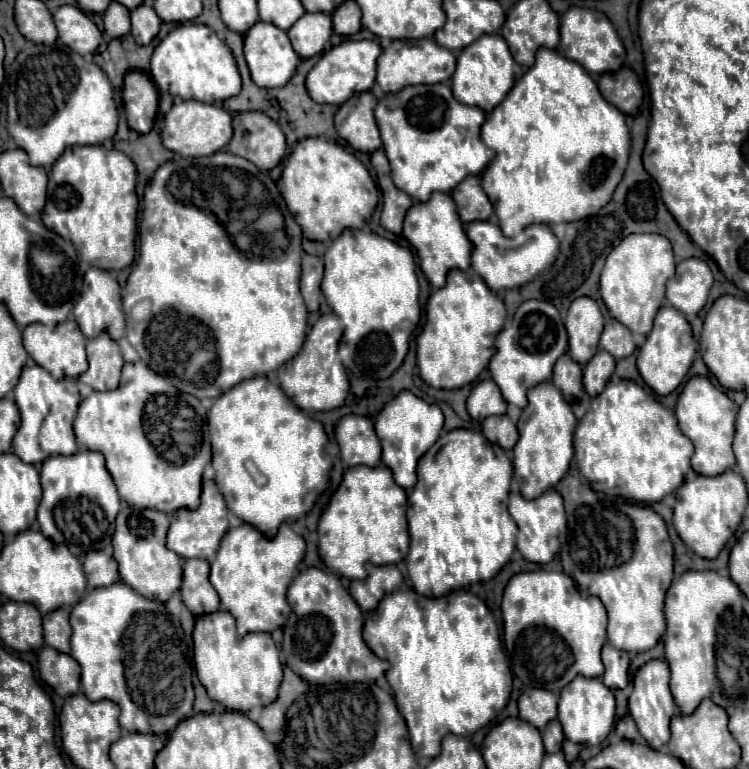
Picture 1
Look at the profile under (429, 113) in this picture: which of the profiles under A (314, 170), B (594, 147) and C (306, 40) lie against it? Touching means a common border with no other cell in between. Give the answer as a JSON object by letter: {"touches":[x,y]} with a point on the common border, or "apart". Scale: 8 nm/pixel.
{"A":"apart","B":{"touches":[486,145]},"C":"apart"}

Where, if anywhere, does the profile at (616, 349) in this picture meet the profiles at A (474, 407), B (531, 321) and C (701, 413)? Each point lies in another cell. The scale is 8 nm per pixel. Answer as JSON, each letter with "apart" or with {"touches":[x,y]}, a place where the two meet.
{"A":"apart","B":"apart","C":"apart"}

